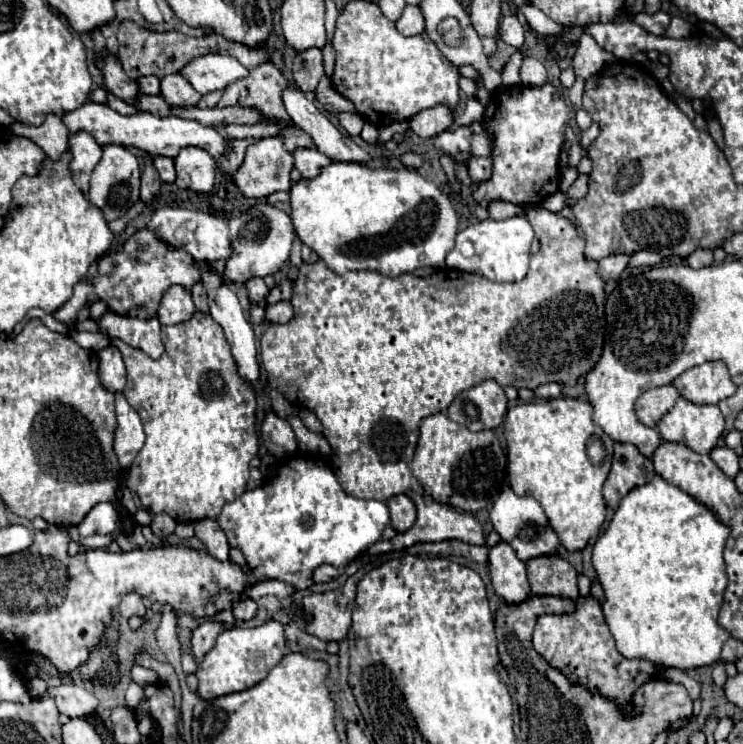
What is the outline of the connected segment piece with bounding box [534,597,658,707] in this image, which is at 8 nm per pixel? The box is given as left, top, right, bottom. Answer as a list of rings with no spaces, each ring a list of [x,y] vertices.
[[[594,597],[576,599],[576,613],[572,615],[542,615],[534,629],[534,649],[572,683],[580,683],[588,691],[620,701],[624,707],[628,707],[634,691],[658,673],[652,661],[626,659],[620,655],[606,625],[602,607]]]

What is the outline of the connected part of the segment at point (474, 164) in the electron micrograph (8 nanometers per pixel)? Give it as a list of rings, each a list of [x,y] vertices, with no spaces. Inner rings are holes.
[[[472,157],[468,163],[468,173],[470,173],[474,185],[478,185],[480,181],[488,181],[488,177],[492,177],[492,159],[490,157]]]

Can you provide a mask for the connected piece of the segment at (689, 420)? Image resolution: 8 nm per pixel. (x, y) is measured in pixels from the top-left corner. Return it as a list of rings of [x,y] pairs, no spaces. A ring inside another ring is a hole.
[[[684,397],[658,423],[662,439],[682,443],[696,453],[710,453],[718,445],[724,427],[726,421],[718,405],[696,405]]]

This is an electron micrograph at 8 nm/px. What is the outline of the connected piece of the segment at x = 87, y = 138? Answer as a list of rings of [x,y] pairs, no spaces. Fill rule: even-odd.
[[[76,133],[76,135],[70,135],[70,151],[74,155],[70,163],[74,183],[80,187],[84,195],[88,195],[90,175],[102,157],[102,147],[94,141],[92,135]]]

